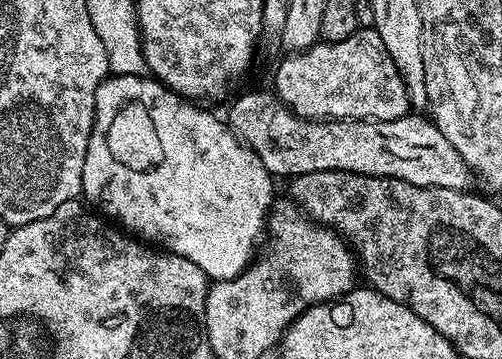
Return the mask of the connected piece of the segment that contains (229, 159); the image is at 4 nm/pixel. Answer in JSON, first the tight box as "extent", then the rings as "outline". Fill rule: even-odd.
{"extent":[81,74,275,282],"outline":[[[110,74],[106,76],[105,81],[102,82],[95,94],[95,122],[87,146],[87,158],[83,162],[81,191],[84,199],[102,217],[116,222],[126,233],[132,234],[150,245],[160,246],[164,251],[173,252],[177,256],[186,256],[188,260],[195,262],[195,266],[199,266],[199,270],[203,270],[203,274],[210,281],[214,282],[235,278],[254,259],[253,247],[256,246],[257,239],[260,241],[266,235],[269,209],[275,202],[275,195],[273,196],[275,177],[264,168],[259,157],[232,131],[220,115],[217,117],[215,113],[208,112],[207,109],[200,108],[197,104],[200,103],[180,96],[179,93],[149,74],[140,76]]]}

